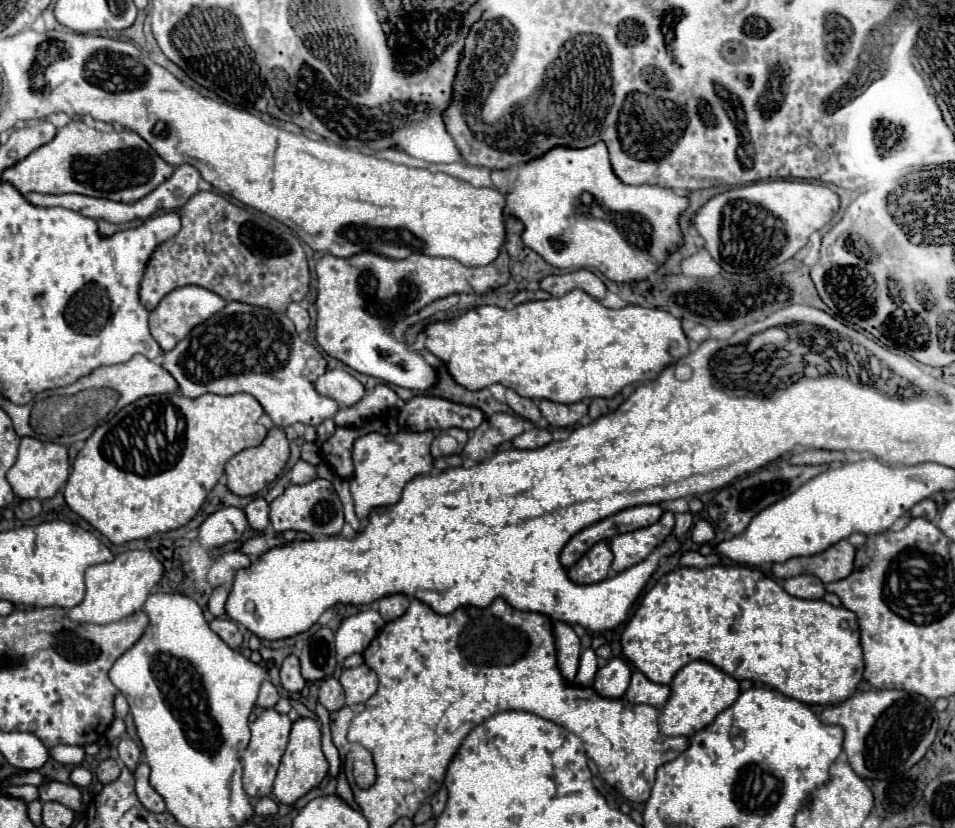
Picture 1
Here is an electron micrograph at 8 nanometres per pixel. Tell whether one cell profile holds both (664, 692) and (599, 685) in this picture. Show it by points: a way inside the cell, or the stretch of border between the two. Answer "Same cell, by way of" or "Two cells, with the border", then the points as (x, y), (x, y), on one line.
Two cells, with the border (625, 696), (627, 689), (629, 689), (629, 685), (632, 683), (631, 677), (633, 670)

